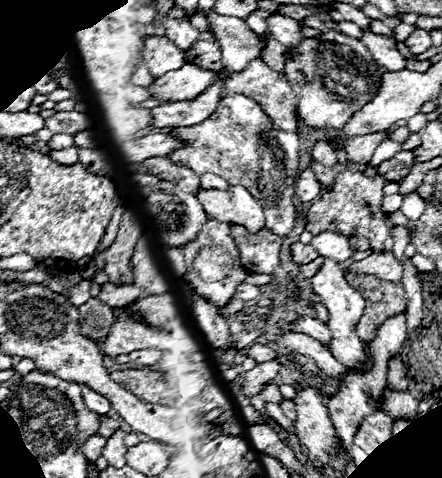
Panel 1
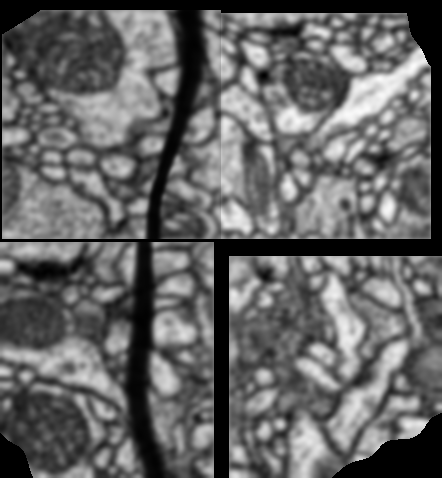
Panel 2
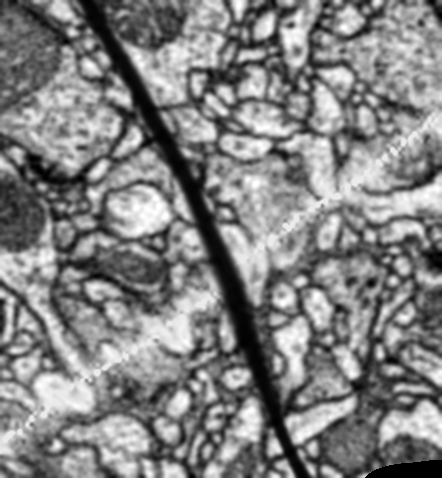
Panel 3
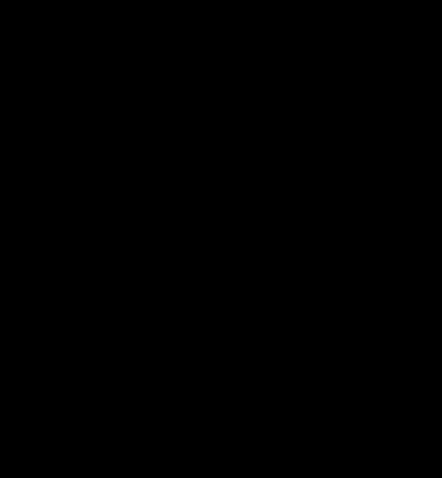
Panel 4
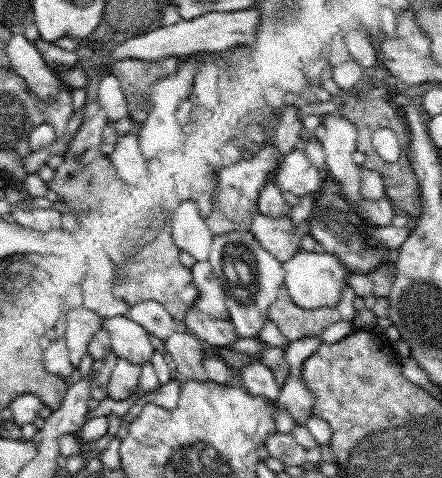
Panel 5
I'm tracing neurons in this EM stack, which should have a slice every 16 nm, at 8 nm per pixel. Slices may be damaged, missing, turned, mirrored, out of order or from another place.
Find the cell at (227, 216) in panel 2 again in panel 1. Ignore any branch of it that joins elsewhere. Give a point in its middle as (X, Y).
(236, 204)

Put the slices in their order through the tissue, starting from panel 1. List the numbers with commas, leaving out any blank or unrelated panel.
1, 2, 5, 3

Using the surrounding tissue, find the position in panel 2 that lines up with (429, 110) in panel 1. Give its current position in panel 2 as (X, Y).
(397, 105)

